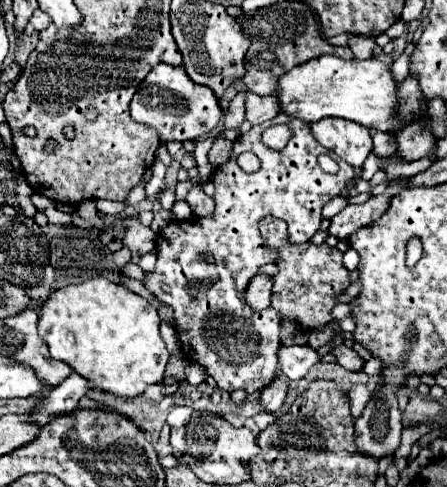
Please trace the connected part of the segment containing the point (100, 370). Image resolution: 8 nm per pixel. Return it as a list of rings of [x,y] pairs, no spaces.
[[[94,277],[78,285],[68,285],[54,291],[42,305],[38,333],[48,343],[50,355],[58,361],[68,363],[78,375],[90,381],[106,393],[118,397],[136,397],[146,391],[148,385],[160,383],[164,379],[164,367],[168,363],[168,349],[160,337],[160,317],[156,309],[140,295],[132,293],[124,285],[110,283],[108,279]]]

